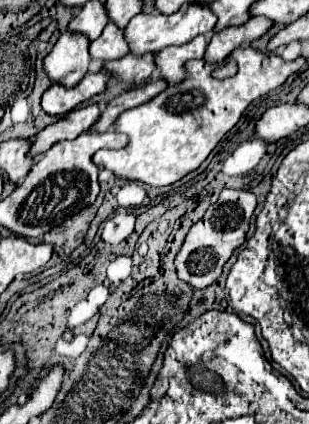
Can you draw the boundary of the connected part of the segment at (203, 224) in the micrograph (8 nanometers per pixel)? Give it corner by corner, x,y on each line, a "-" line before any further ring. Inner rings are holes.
224,189
218,201
206,211
206,215
192,225
186,235
186,241
174,261
178,277
190,283
194,289
204,289
212,285
220,275
224,263
230,259
232,251
244,243
244,235
250,227
250,219
254,209
258,207
258,199
250,189

